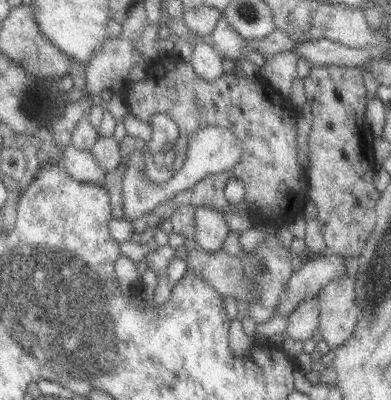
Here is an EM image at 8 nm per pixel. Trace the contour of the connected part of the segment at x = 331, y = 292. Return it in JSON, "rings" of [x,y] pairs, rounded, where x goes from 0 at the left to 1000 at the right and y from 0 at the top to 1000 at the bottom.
{"rings":[[[877,685],[829,710],[806,743],[816,840],[844,873],[859,870],[895,843],[916,798],[905,700]]]}

